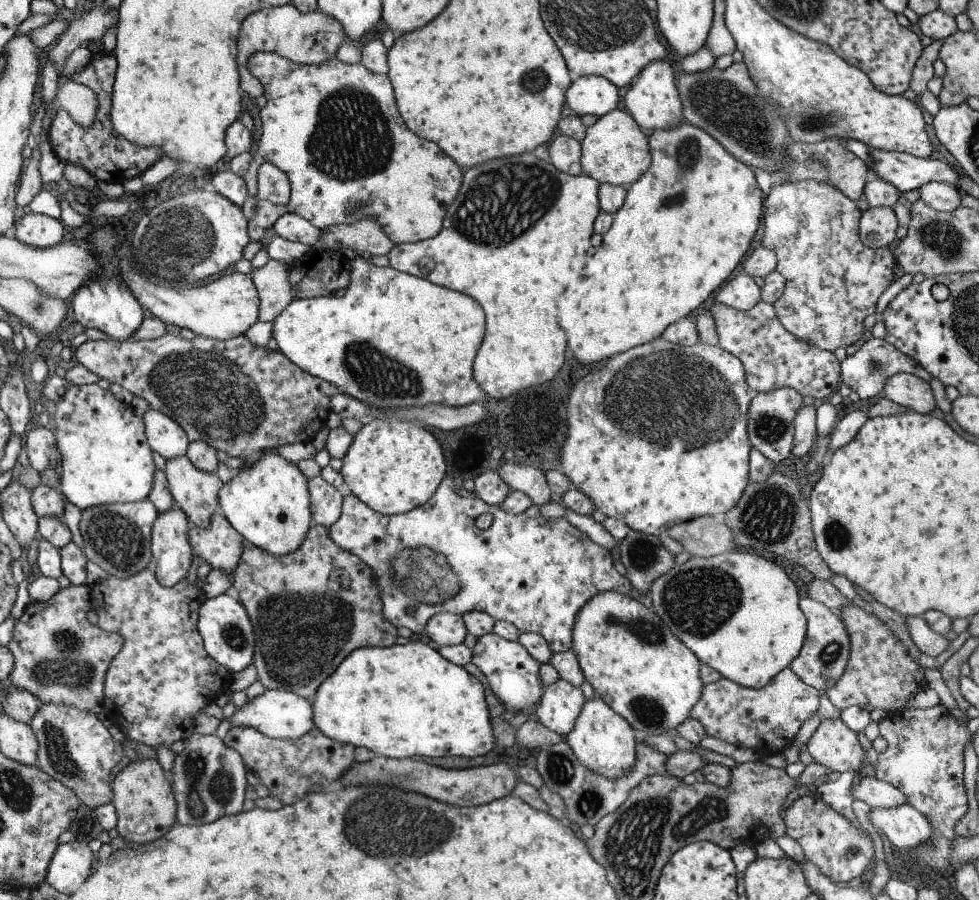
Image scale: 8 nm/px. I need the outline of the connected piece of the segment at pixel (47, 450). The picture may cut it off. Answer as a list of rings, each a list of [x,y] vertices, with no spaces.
[[[38,424],[29,430],[25,434],[24,444],[32,468],[40,474],[50,464],[50,460],[59,456],[55,447],[55,435],[44,425]]]

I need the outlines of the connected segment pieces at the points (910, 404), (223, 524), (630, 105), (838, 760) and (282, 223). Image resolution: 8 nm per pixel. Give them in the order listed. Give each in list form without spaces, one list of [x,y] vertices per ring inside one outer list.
[[[894,373],[881,391],[892,402],[920,414],[931,414],[936,405],[930,383],[910,373]]]
[[[220,511],[211,516],[211,521],[207,527],[190,526],[190,541],[195,548],[196,554],[200,556],[201,560],[208,561],[212,569],[223,570],[230,576],[238,566],[240,557],[243,556],[242,540],[244,540],[243,535],[231,525],[231,522],[228,522],[226,516]]]
[[[664,58],[650,61],[643,66],[631,84],[624,96],[624,106],[642,130],[668,130],[682,122],[683,104],[678,89],[674,85],[672,66]]]
[[[841,719],[825,720],[820,723],[807,744],[814,762],[836,772],[855,772],[859,775],[864,760],[864,750],[858,735],[850,730]]]
[[[286,213],[275,222],[273,228],[275,234],[289,241],[298,241],[302,244],[313,246],[318,237],[321,236],[321,230],[314,228],[305,218],[296,213]]]

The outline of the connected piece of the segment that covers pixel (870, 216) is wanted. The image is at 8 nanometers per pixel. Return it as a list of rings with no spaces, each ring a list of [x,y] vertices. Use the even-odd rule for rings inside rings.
[[[870,207],[859,220],[859,237],[868,248],[888,247],[897,239],[898,226],[892,207]]]

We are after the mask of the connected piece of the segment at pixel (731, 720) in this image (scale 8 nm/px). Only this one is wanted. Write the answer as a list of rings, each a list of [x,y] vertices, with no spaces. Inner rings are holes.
[[[790,667],[781,670],[759,689],[738,686],[722,677],[702,687],[690,717],[700,722],[707,736],[746,748],[756,748],[757,752],[768,752],[768,756],[772,756],[782,754],[782,748],[791,745],[802,724],[817,712],[820,696],[819,690],[804,684]],[[760,738],[766,738],[770,744],[760,744]]]

